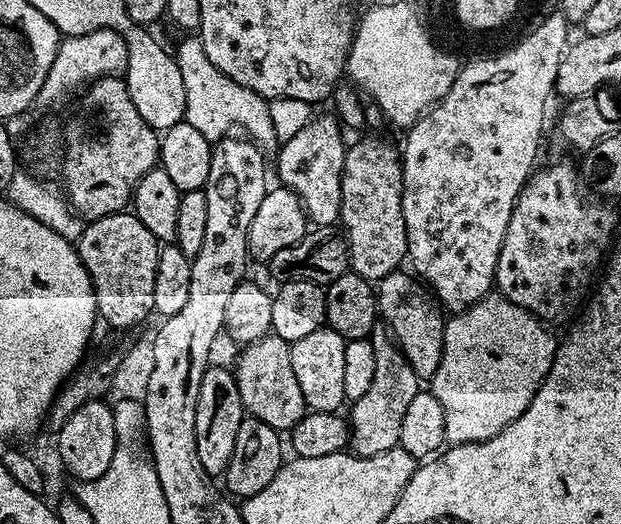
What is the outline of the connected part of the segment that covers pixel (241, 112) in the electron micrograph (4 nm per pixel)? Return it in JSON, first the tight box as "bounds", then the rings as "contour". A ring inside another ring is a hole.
{"bounds":[175,34,274,142],"contour":[[[189,34],[184,37],[185,41],[178,46],[177,50],[175,49],[175,57],[177,64],[179,66],[179,71],[183,74],[183,83],[184,89],[186,91],[187,102],[186,102],[186,112],[184,123],[195,126],[195,130],[199,130],[199,134],[203,134],[203,138],[207,138],[210,142],[216,142],[218,140],[224,140],[226,136],[230,135],[234,130],[241,130],[237,128],[246,128],[247,131],[253,132],[249,133],[252,136],[252,139],[257,142],[262,142],[261,140],[270,140],[274,139],[273,135],[273,123],[271,122],[271,114],[269,113],[269,101],[265,97],[255,94],[255,90],[247,90],[247,86],[239,86],[239,82],[231,82],[231,78],[227,78],[227,74],[223,74],[223,70],[218,70],[214,64],[211,63],[211,58],[207,58],[207,50],[203,50],[203,42],[201,41],[200,35]]]}

